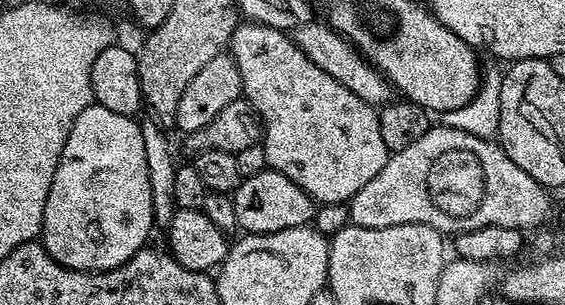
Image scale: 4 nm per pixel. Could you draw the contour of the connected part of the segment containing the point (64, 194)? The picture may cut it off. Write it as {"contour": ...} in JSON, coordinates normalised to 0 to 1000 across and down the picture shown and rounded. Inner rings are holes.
{"contour":[[[172,338],[158,344],[127,403],[120,430],[120,456],[113,469],[113,495],[103,525],[99,574],[92,574],[92,613],[85,626],[85,666],[78,666],[78,718],[74,721],[74,761],[71,767],[71,800],[99,849],[103,869],[112,869],[122,882],[140,882],[150,895],[182,895],[193,882],[212,875],[234,849],[250,816],[260,813],[265,761],[274,761],[276,741],[269,705],[269,600],[262,600],[262,521],[255,521],[255,443],[251,413],[235,384],[214,384],[204,370],[195,370],[191,351],[177,351]]]}

